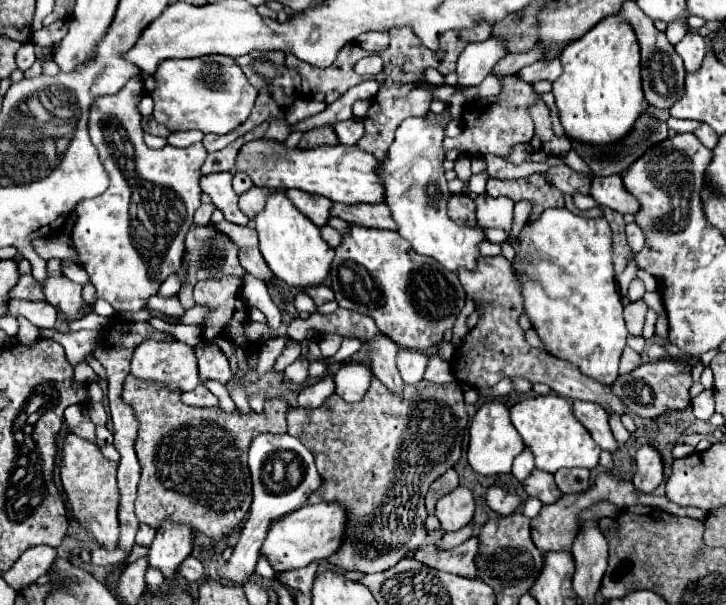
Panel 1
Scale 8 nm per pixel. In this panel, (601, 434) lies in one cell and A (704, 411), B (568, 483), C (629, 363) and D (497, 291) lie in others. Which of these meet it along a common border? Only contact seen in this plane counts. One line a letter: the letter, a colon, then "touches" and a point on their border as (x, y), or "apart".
A: apart
B: apart
C: apart
D: touches (592, 401)

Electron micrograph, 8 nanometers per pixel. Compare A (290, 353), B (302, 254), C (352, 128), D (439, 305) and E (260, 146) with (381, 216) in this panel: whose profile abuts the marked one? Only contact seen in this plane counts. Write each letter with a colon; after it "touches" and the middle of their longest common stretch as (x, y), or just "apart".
A: apart
B: apart
C: apart
D: touches (374, 228)
E: touches (357, 202)

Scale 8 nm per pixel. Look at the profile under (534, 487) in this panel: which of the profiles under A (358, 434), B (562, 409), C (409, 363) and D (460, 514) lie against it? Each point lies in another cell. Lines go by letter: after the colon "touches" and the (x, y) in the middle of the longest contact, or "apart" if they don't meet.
A: apart
B: touches (543, 469)
C: apart
D: apart

